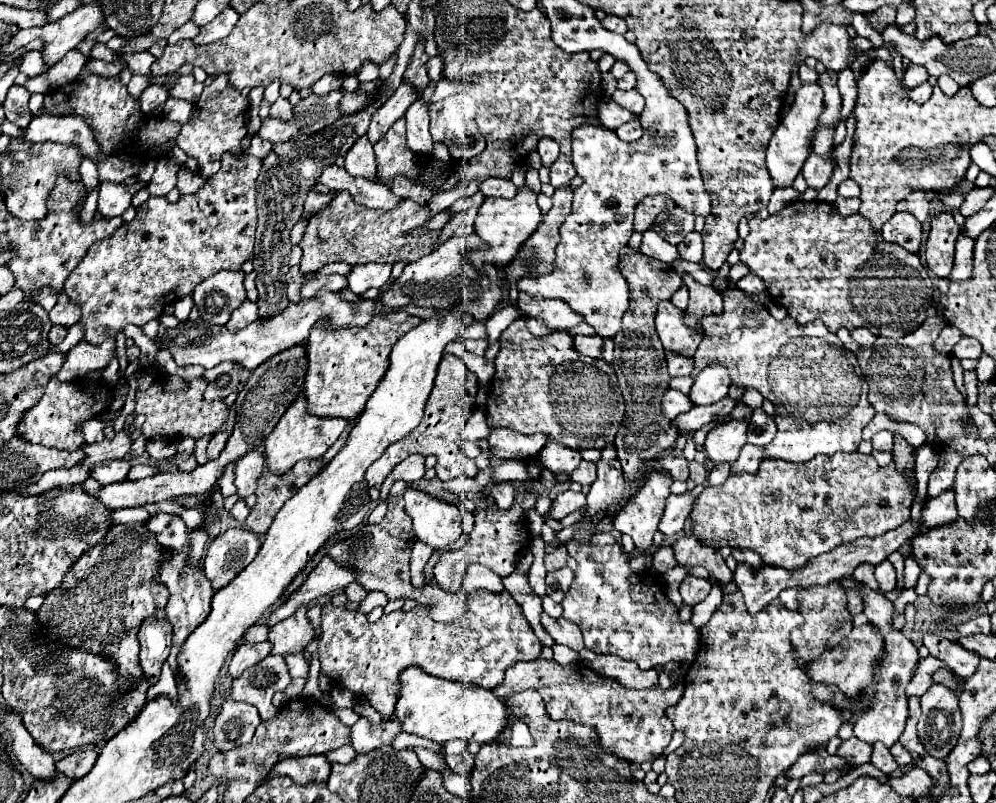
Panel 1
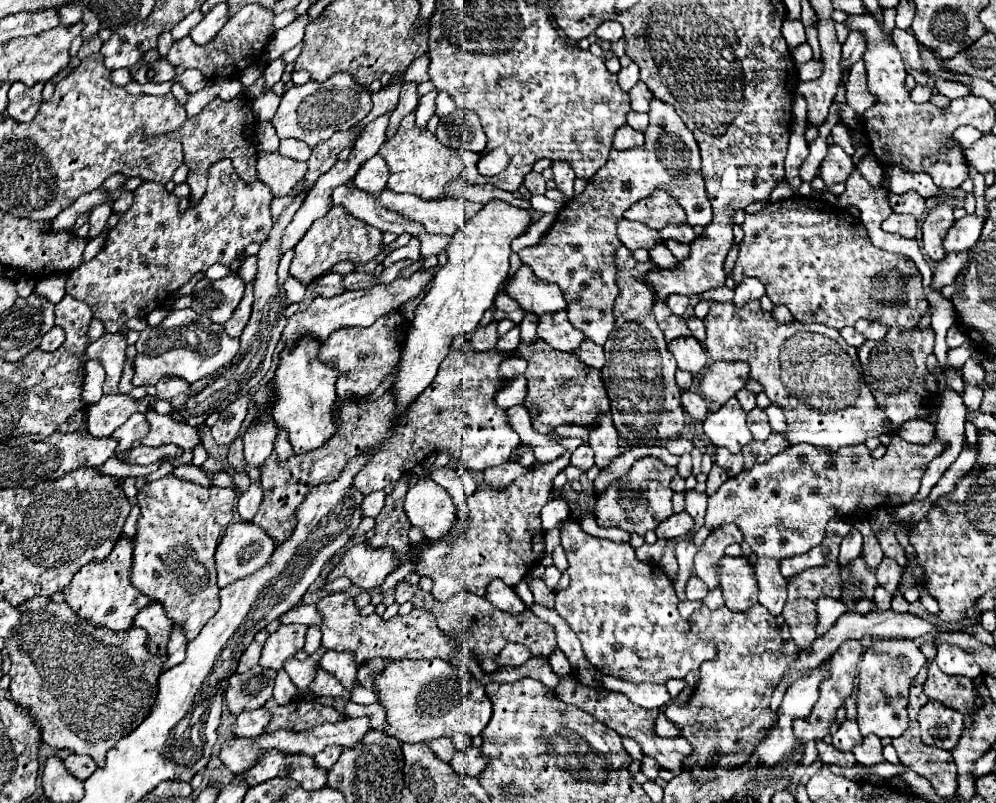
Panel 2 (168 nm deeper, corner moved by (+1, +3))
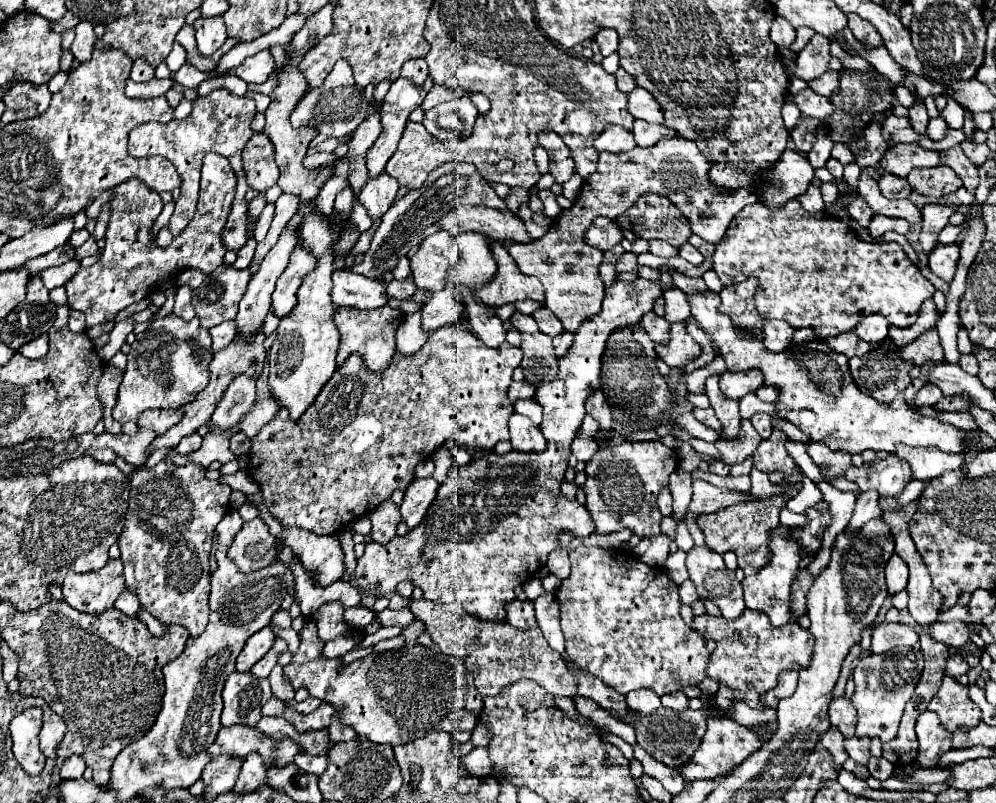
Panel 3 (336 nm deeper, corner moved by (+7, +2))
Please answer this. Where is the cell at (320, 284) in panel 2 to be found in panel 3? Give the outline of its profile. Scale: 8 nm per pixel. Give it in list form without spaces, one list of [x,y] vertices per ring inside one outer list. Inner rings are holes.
[[[336,270],[332,280],[334,280],[332,300],[336,306],[372,310],[388,304],[386,286],[380,280],[370,280],[366,276],[346,270]]]

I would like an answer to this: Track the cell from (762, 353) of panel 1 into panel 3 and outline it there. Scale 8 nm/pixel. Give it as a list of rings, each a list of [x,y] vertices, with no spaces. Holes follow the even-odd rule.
[[[690,294],[688,302],[692,318],[704,332],[710,334],[720,356],[726,360],[728,370],[742,372],[748,368],[760,368],[766,386],[780,388],[780,396],[776,400],[780,416],[808,434],[812,442],[822,442],[830,450],[842,450],[848,454],[862,454],[864,450],[886,450],[894,454],[896,444],[920,448],[934,446],[948,454],[964,454],[970,448],[980,448],[978,430],[960,430],[952,424],[944,424],[938,418],[922,416],[904,402],[904,394],[898,394],[898,398],[894,398],[890,404],[882,404],[868,394],[862,394],[850,376],[848,358],[844,354],[832,352],[822,340],[802,348],[792,344],[790,350],[772,354],[764,350],[760,336],[752,340],[742,338],[730,316],[718,310],[718,294]]]

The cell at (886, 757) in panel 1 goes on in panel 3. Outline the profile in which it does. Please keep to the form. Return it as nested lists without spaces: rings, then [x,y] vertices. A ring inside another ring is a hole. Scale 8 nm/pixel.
[[[846,738],[846,752],[858,764],[868,764],[870,758],[870,738]]]

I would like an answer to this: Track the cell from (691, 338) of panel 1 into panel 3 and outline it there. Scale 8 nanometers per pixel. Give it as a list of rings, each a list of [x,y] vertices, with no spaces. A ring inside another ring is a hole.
[[[654,312],[644,314],[640,320],[640,326],[650,334],[650,338],[656,344],[666,344],[670,340],[670,324],[662,316],[656,316]]]

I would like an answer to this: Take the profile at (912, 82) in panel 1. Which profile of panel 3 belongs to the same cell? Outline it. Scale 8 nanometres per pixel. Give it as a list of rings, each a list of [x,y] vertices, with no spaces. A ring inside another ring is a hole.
[[[914,104],[914,108],[910,108],[910,124],[914,126],[914,130],[918,130],[918,134],[926,134],[926,124],[928,124],[928,114],[926,108],[922,108],[920,104]]]

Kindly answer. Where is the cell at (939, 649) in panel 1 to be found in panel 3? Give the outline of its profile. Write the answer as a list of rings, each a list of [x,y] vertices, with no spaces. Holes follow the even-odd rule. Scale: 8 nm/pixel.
[[[952,654],[950,658],[948,658],[948,664],[946,664],[946,674],[948,676],[960,676],[960,674],[966,674],[968,672],[968,662],[962,658],[962,656],[958,656],[958,654]]]

